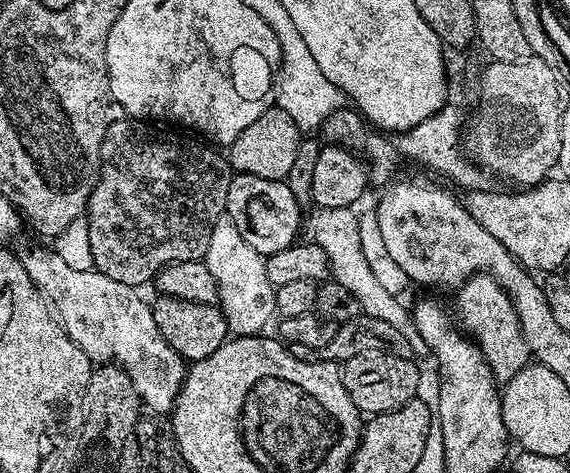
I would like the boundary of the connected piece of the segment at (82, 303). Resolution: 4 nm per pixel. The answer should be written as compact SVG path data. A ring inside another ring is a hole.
M30 247L26 252L21 252L20 258L28 277L52 308L68 337L76 341L80 349L84 349L91 364L113 363L115 367L122 367L124 373L128 373L132 385L136 385L136 393L143 408L151 407L150 411L154 413L173 412L174 400L178 398L182 382L186 380L188 363L180 353L176 353L176 349L172 349L172 345L168 345L168 341L164 341L160 329L156 329L153 306L149 302L145 303L135 288L120 285L120 281L112 281L112 277L104 277L104 273L93 269L77 271L69 268L53 249L46 249Z

